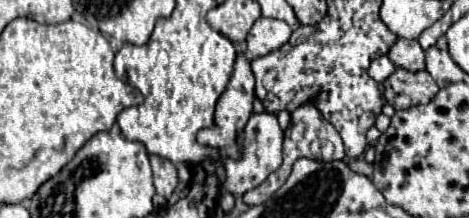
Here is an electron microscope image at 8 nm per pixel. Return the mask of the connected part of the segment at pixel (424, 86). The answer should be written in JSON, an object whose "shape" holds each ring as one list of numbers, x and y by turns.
{"shape":[[396,68,394,74,384,80,384,98,392,106,398,94,410,96,412,104,426,104,436,96,436,92,438,92,438,84,426,70,410,72]]}

